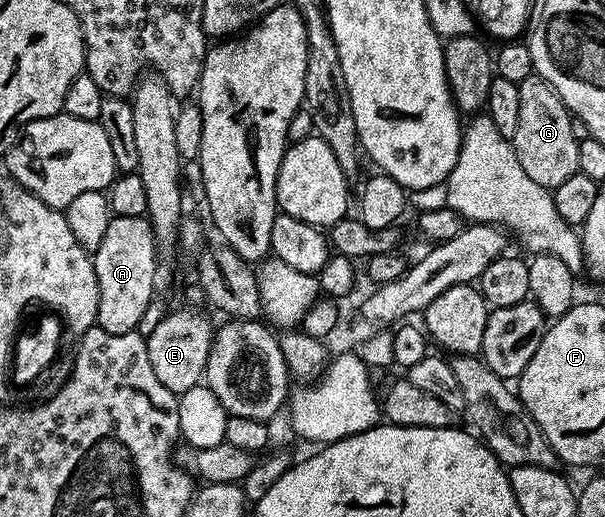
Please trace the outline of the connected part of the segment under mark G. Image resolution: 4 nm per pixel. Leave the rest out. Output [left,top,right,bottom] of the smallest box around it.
[512,75,579,191]

